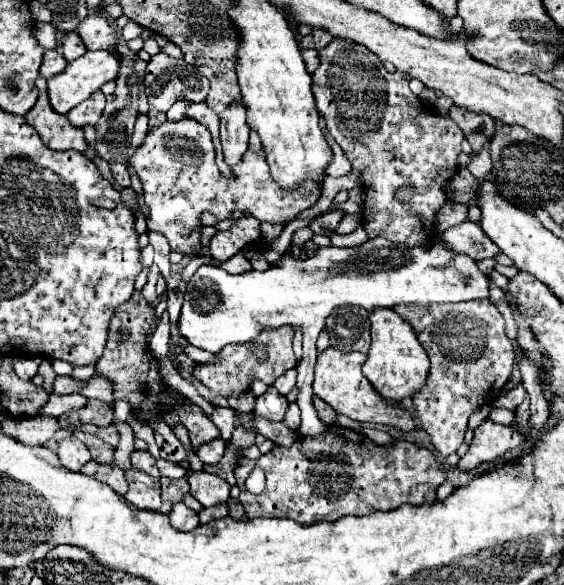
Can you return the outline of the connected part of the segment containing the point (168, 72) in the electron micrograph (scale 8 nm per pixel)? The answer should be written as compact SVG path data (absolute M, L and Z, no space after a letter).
M157 53L151 57L145 75L149 105L157 111L167 111L175 101L189 99L195 103L205 101L209 81L195 71L195 67L179 67L177 59Z

